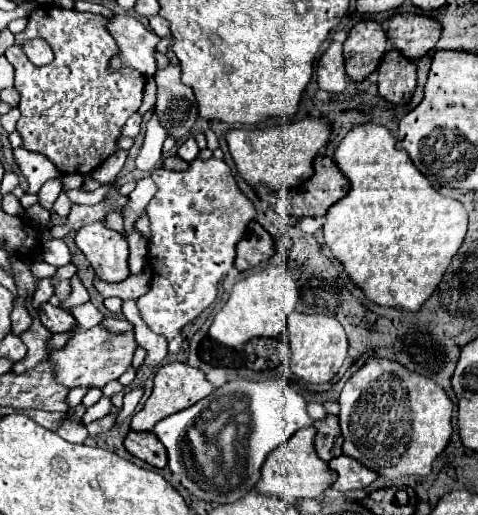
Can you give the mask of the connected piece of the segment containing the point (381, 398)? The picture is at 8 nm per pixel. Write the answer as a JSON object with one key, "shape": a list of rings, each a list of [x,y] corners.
{"shape":[[[371,358],[351,376],[341,390],[339,406],[345,456],[329,462],[329,468],[339,476],[333,484],[333,490],[339,492],[367,488],[377,474],[391,480],[401,476],[427,476],[433,460],[445,450],[453,432],[453,402],[447,392],[437,382],[431,382],[431,378],[409,372],[399,362],[387,358]]]}

